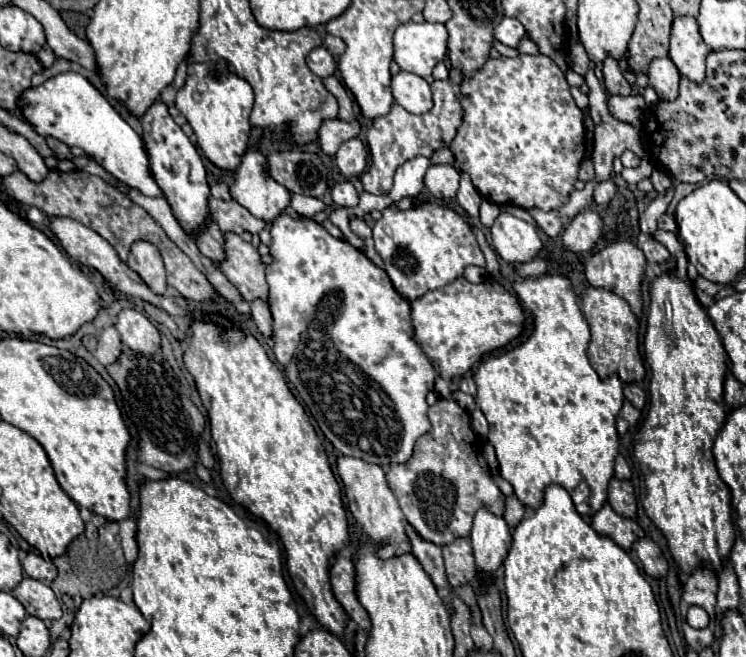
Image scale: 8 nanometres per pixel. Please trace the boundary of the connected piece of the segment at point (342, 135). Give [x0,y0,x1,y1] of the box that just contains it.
[319,120,359,156]

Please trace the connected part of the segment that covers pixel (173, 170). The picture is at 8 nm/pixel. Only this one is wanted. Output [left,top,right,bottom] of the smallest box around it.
[141,102,211,240]

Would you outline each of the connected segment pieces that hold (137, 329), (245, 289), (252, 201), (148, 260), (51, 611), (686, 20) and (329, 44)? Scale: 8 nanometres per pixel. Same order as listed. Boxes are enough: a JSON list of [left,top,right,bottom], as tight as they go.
[[115,308,161,356],[217,234,269,302],[231,126,291,222],[127,242,167,294],[11,578,61,620],[669,16,709,82],[325,34,345,56]]

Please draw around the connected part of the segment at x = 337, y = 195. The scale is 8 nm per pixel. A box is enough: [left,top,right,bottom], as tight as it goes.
[331,182,359,208]

